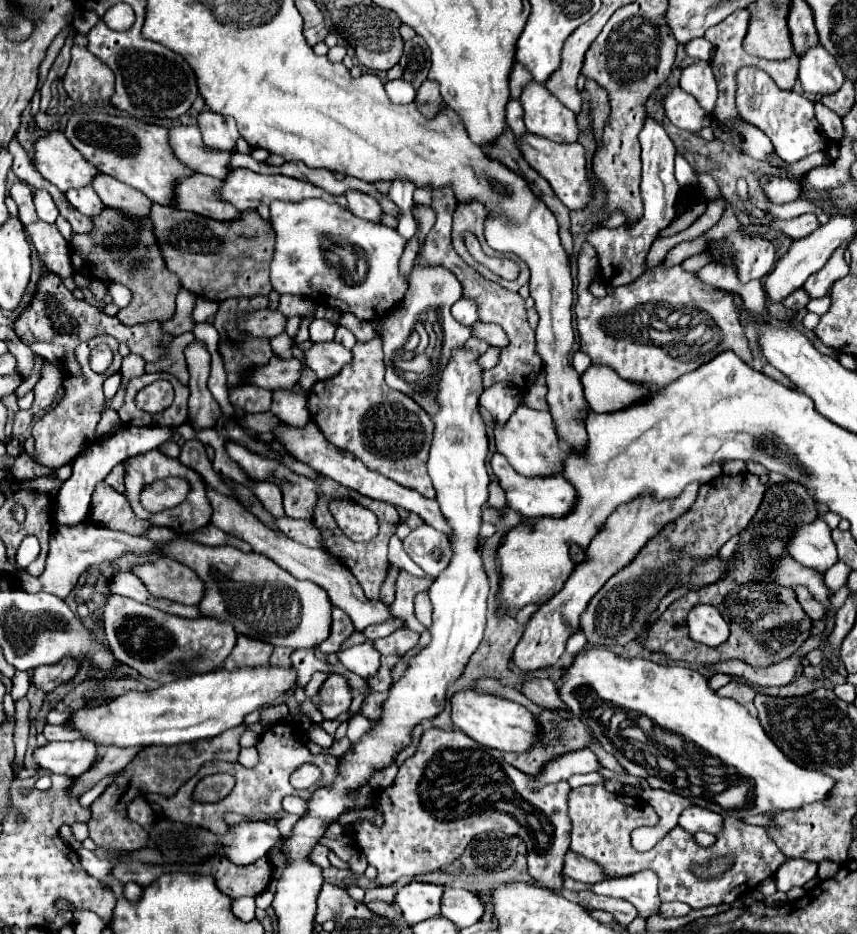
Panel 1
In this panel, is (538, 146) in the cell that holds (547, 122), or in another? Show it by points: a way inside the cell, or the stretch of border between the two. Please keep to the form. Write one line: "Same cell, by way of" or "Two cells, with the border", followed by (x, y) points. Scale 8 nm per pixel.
Two cells, with the border (527, 132), (535, 133), (535, 135), (541, 137), (546, 137), (547, 139), (550, 139), (551, 141), (556, 141), (557, 143), (578, 142)

